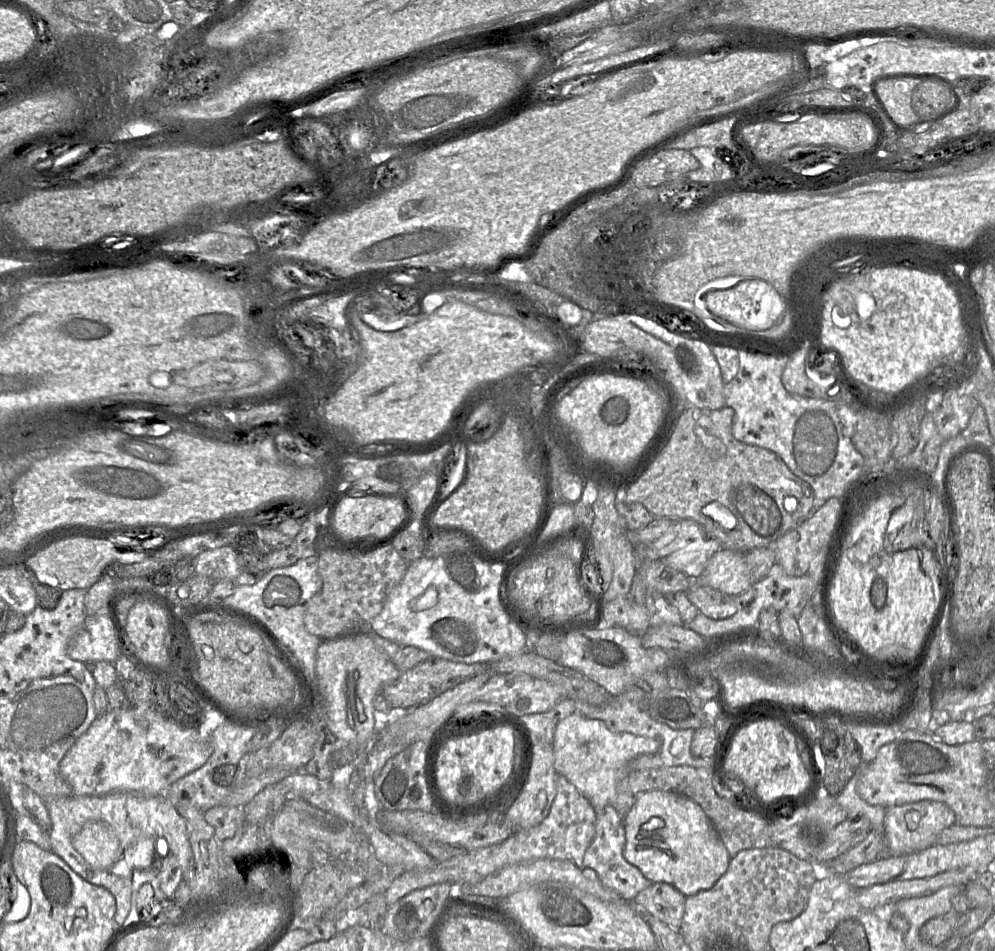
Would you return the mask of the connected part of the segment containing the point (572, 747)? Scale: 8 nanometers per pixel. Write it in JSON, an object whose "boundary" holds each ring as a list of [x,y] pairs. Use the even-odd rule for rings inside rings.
{"boundary":[[[573,713],[560,721],[554,733],[554,766],[556,772],[569,780],[594,806],[611,805],[617,786],[629,772],[629,762],[637,756],[655,753],[660,741],[655,738],[615,733],[603,721]]]}

